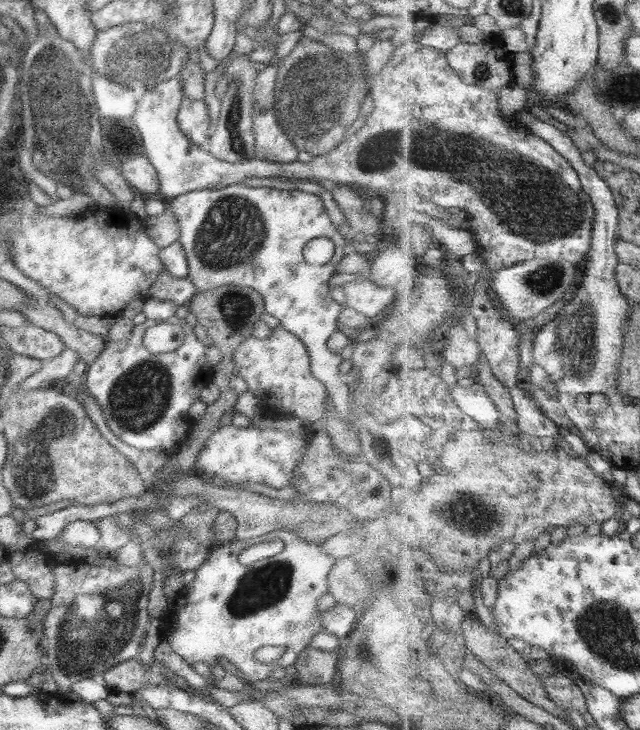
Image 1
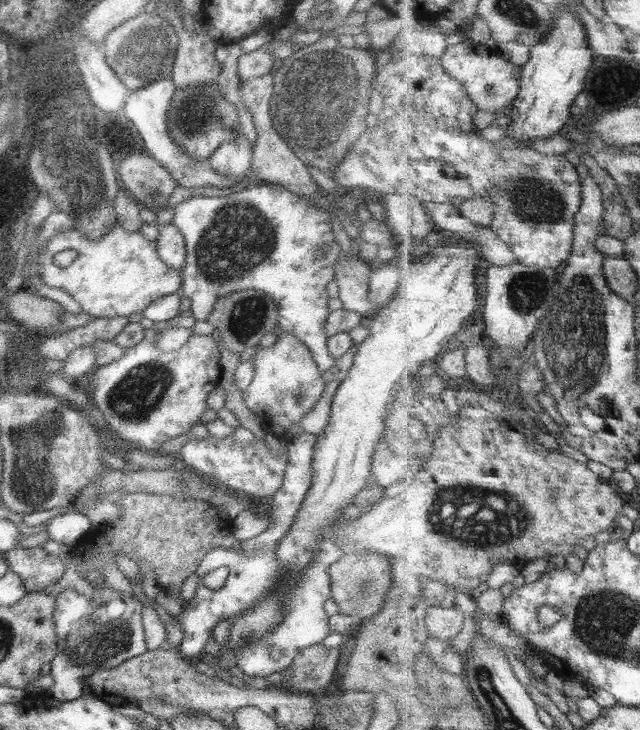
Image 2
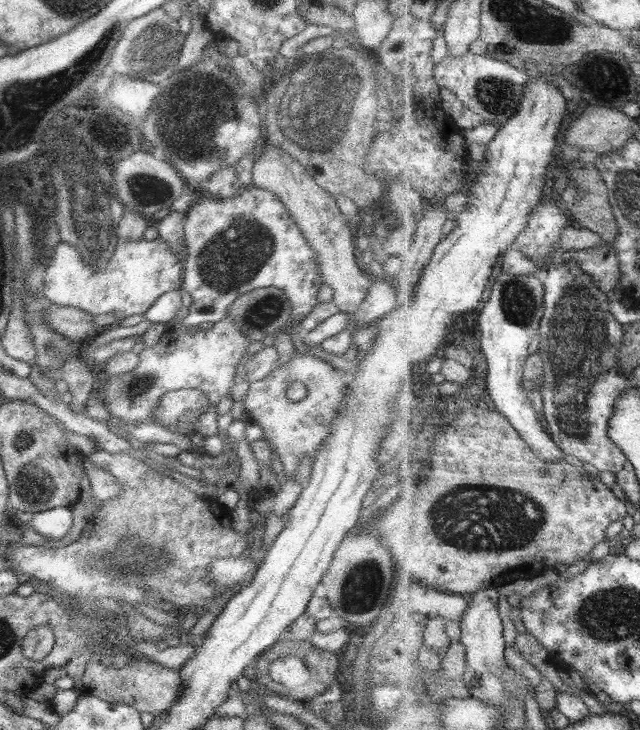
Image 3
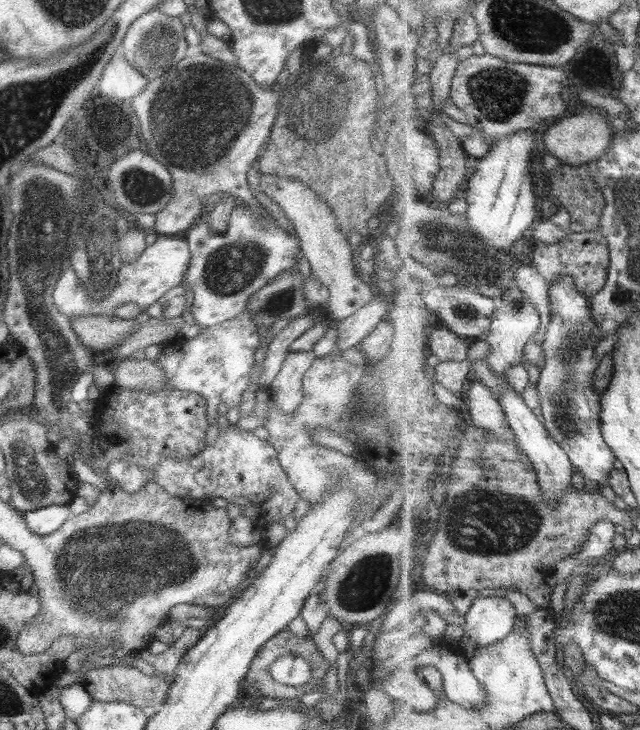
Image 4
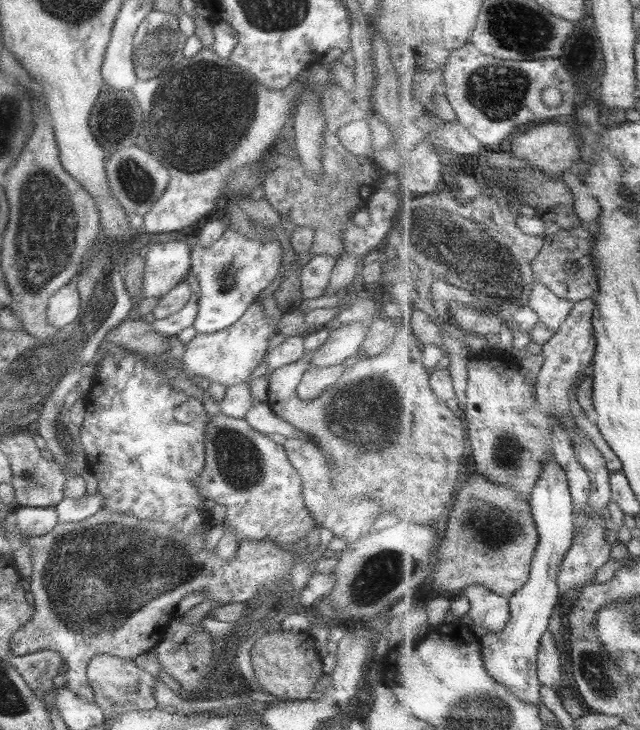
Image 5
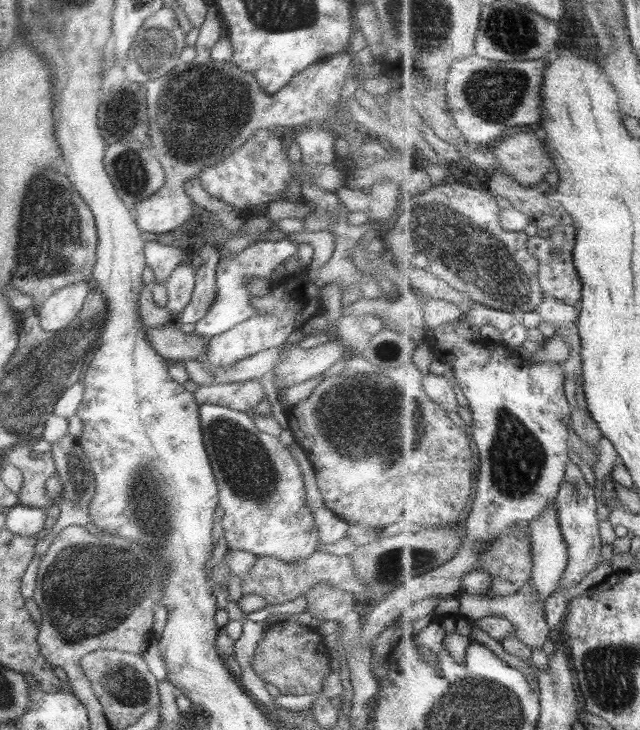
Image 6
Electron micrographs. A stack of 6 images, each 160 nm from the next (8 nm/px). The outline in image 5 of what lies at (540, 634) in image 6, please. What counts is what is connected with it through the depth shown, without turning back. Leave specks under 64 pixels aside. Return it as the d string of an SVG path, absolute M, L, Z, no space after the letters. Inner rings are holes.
M547 632L541 638L538 654L538 677L543 685L550 688L560 685L564 671L562 660L555 643L555 636Z

